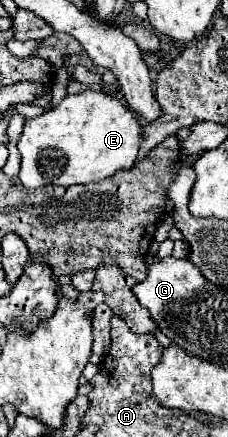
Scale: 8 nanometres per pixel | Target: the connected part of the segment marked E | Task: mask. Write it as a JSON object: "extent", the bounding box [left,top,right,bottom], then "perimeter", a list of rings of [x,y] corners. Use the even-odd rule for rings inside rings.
{"extent":[18,89,142,189],"perimeter":[[[86,89],[78,95],[66,95],[54,109],[24,121],[24,133],[18,137],[22,155],[18,177],[28,189],[102,181],[120,169],[130,169],[138,157],[140,143],[142,125],[138,115],[104,91]]]}

